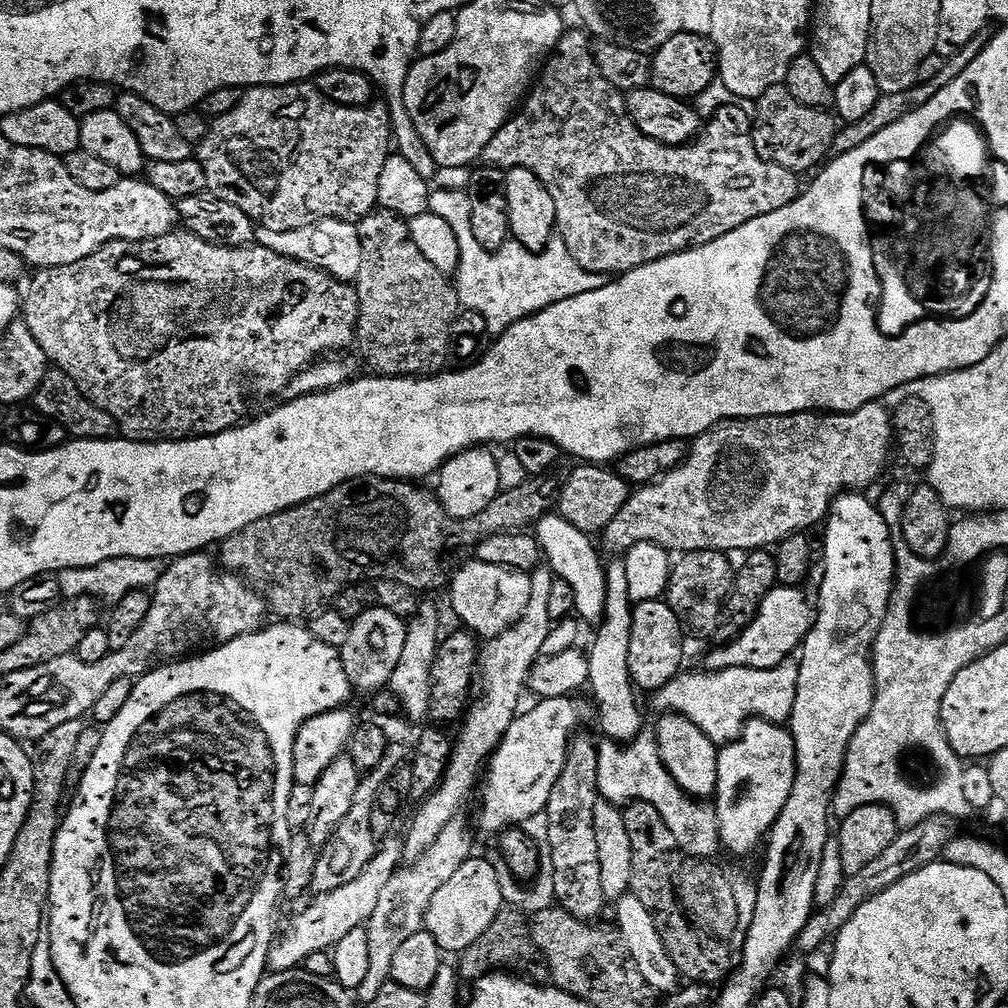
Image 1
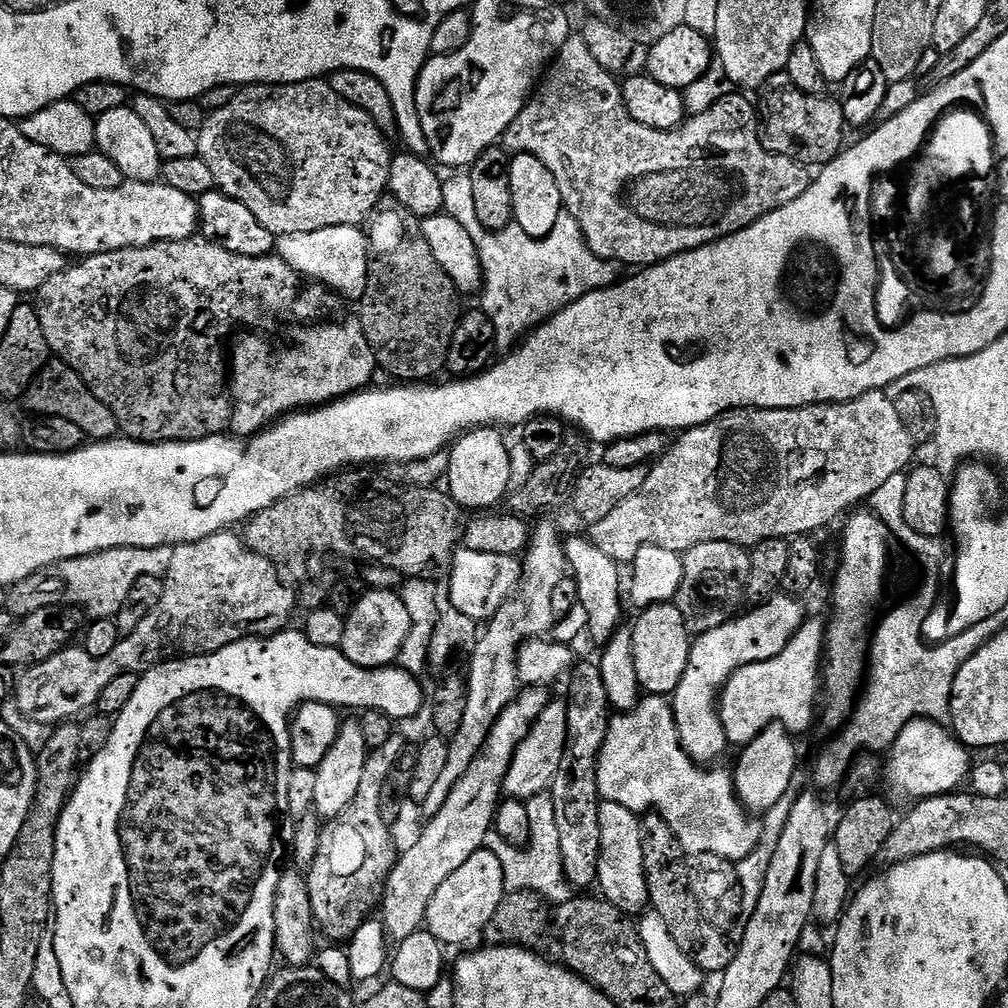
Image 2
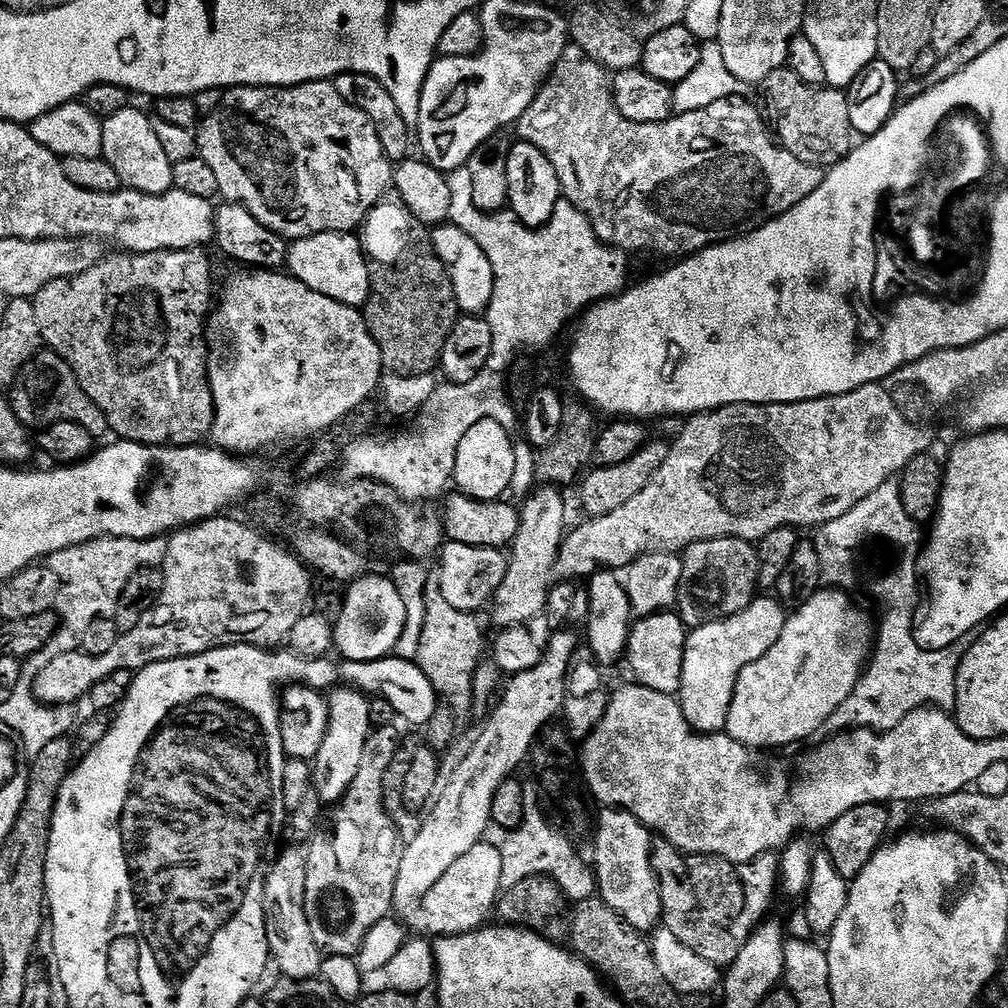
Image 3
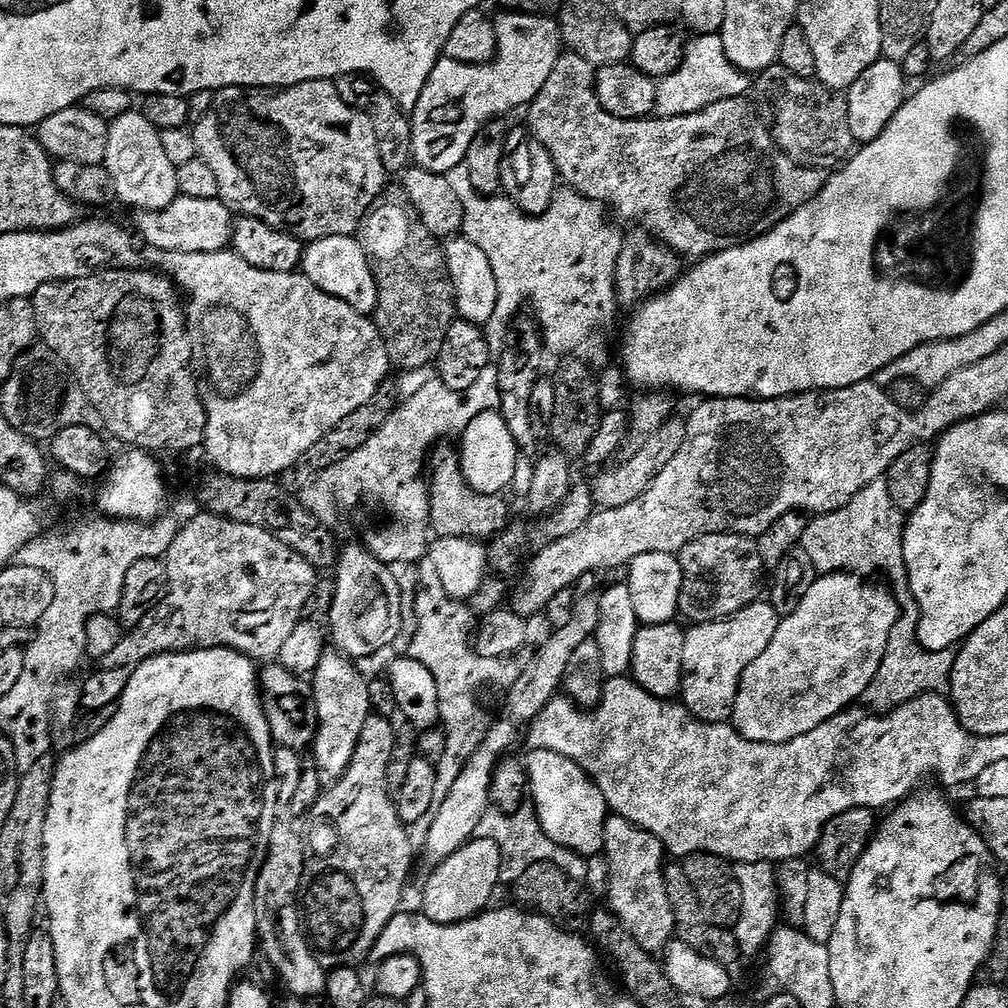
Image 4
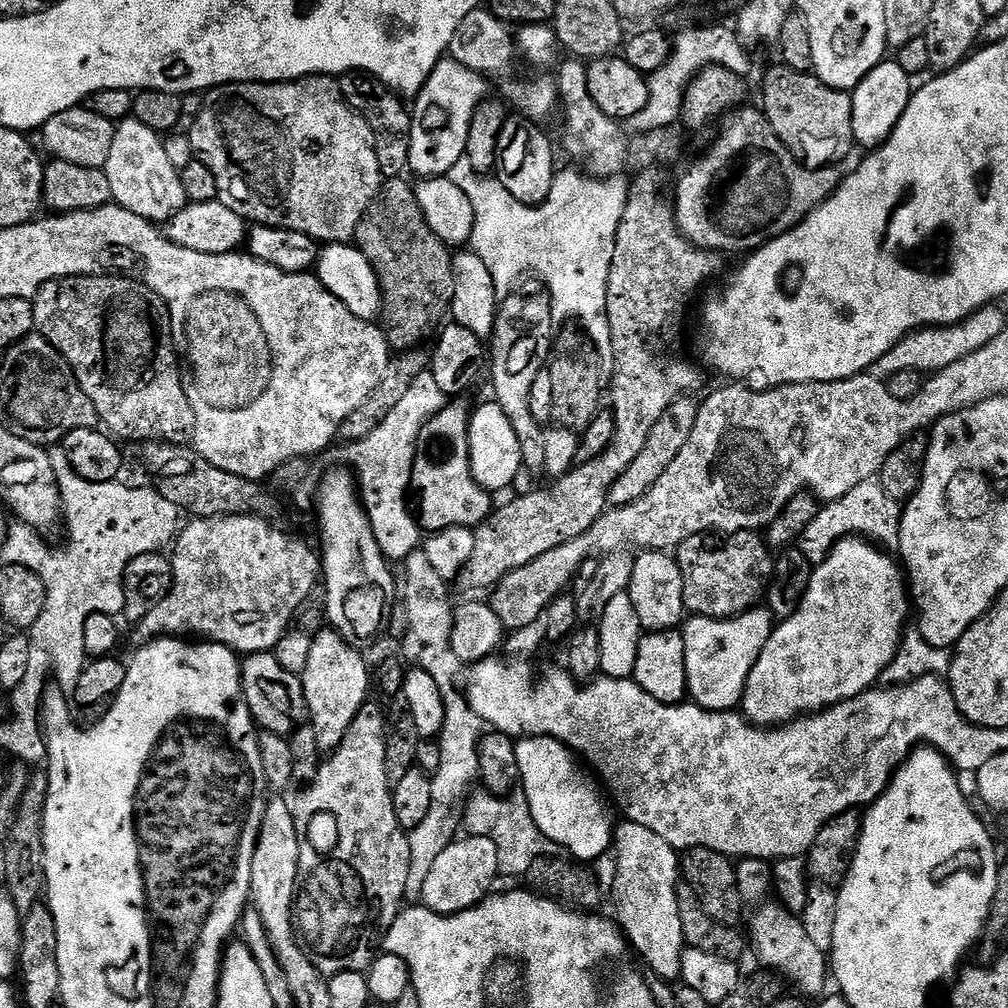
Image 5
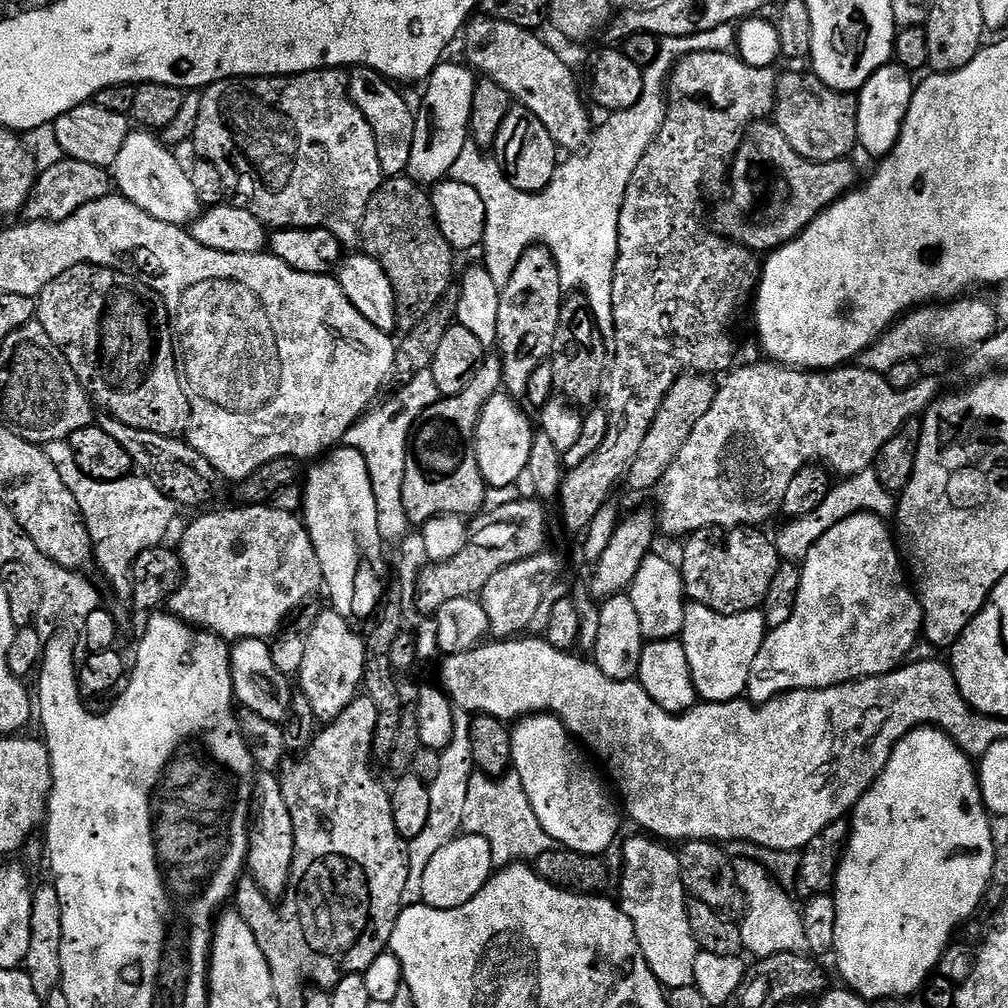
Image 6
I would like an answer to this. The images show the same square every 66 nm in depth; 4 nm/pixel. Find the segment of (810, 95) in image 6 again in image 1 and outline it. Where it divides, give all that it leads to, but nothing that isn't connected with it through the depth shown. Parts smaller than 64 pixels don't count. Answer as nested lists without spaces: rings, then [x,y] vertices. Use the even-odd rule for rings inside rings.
[[[775,84],[773,88],[766,90],[755,108],[754,139],[762,158],[786,166],[794,173],[804,174],[807,168],[815,169],[823,165],[826,157],[833,151],[832,143],[838,131],[837,117],[827,108],[815,108],[808,106],[806,102],[800,102],[784,84]]]

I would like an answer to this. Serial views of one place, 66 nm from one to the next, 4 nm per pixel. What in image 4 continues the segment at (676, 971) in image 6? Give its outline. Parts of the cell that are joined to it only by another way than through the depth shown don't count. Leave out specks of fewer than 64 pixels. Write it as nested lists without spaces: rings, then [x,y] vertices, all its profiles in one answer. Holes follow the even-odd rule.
[[[612,814],[604,824],[602,856],[603,859],[608,859],[609,905],[607,904],[607,907],[612,915],[619,918],[620,925],[632,935],[634,942],[638,942],[638,946],[642,946],[642,950],[653,954],[663,953],[676,936],[676,923],[670,906],[670,894],[666,894],[666,878],[664,877],[666,849],[664,844],[658,838],[654,838],[654,834],[642,830],[638,825],[630,823],[628,819]]]

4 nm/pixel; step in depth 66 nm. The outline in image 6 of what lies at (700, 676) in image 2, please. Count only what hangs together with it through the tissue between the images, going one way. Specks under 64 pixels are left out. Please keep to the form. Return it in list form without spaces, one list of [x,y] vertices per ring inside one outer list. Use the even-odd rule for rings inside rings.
[[[689,603],[684,609],[682,639],[686,650],[686,662],[690,662],[690,674],[694,678],[697,697],[709,704],[721,704],[741,699],[748,690],[750,666],[754,666],[754,658],[758,658],[758,650],[762,650],[762,642],[769,631],[763,611],[757,610],[727,616],[718,614],[701,604]]]

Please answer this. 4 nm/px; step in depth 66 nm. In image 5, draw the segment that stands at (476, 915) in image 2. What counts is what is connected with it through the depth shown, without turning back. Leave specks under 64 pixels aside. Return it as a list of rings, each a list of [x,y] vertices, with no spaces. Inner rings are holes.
[[[465,835],[463,839],[456,838],[446,846],[442,854],[438,855],[438,858],[434,859],[430,874],[427,875],[426,882],[423,883],[421,894],[423,907],[432,912],[437,912],[439,916],[453,916],[462,910],[470,910],[476,907],[483,902],[485,896],[493,891],[492,883],[498,880],[500,876],[498,846],[494,846],[494,842],[490,842],[490,838],[482,838],[481,836]]]

